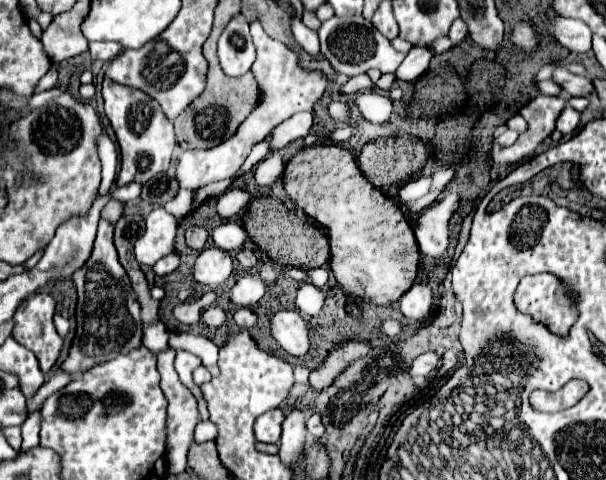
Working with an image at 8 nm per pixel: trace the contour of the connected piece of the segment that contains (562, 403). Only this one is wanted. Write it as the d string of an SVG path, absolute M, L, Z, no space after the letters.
M568 381L560 391L556 393L546 393L546 391L534 391L530 397L530 403L538 411L562 411L572 405L576 405L586 393L588 393L588 383L586 381Z

